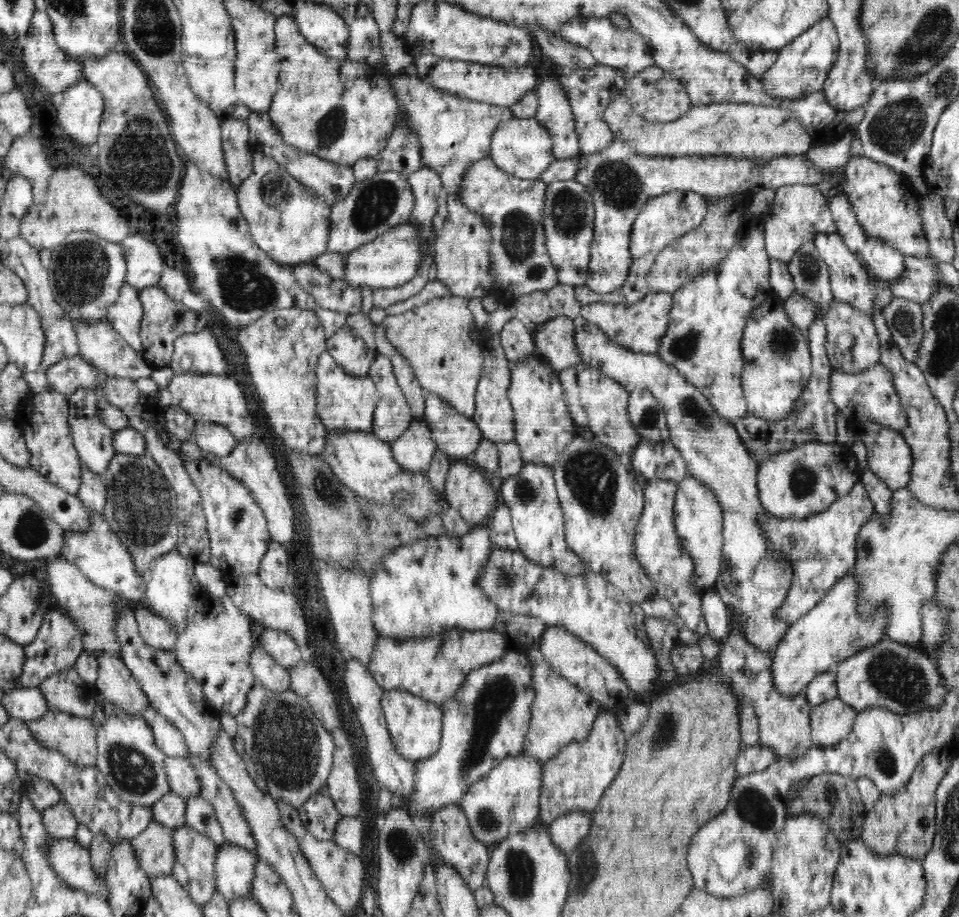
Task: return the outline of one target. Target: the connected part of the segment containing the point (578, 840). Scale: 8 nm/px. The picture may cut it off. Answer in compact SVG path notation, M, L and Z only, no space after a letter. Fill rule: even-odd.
M573 811L550 823L548 833L558 849L570 854L582 844L588 832L592 830L593 822L593 812Z

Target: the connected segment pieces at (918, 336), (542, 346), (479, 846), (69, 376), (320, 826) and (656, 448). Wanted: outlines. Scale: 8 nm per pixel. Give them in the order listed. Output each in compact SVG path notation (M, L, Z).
M893 296L891 302L883 308L883 314L901 354L907 361L916 364L926 334L922 306Z
M558 316L534 329L537 354L543 356L556 372L568 368L576 368L583 363L581 352L576 347L575 325L573 320L566 316Z
M449 805L443 807L434 814L432 830L429 833L429 842L432 847L440 853L446 865L458 869L464 882L473 891L486 882L487 867L489 864L489 852L491 847L486 847L470 831L470 823L460 805Z
M80 355L63 358L45 373L53 389L65 396L79 389L89 391L104 389L108 379L102 370L94 367L94 364Z
M318 792L314 794L297 810L304 828L310 832L311 836L322 840L333 840L336 826L342 817L337 812L328 793Z
M668 440L664 443L641 441L631 454L637 474L649 479L680 482L686 478L687 466L682 453Z

